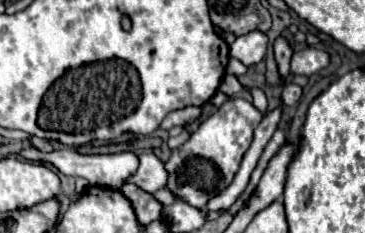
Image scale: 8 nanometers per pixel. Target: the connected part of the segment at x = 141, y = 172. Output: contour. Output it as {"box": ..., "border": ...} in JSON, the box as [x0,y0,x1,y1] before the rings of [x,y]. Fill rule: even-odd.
{"box":[126,154,166,194],"border":[[[140,154],[138,172],[134,172],[134,176],[130,176],[130,180],[126,180],[126,182],[132,182],[138,188],[142,188],[144,192],[152,194],[152,192],[164,188],[164,184],[166,184],[164,164],[154,154]]]}

